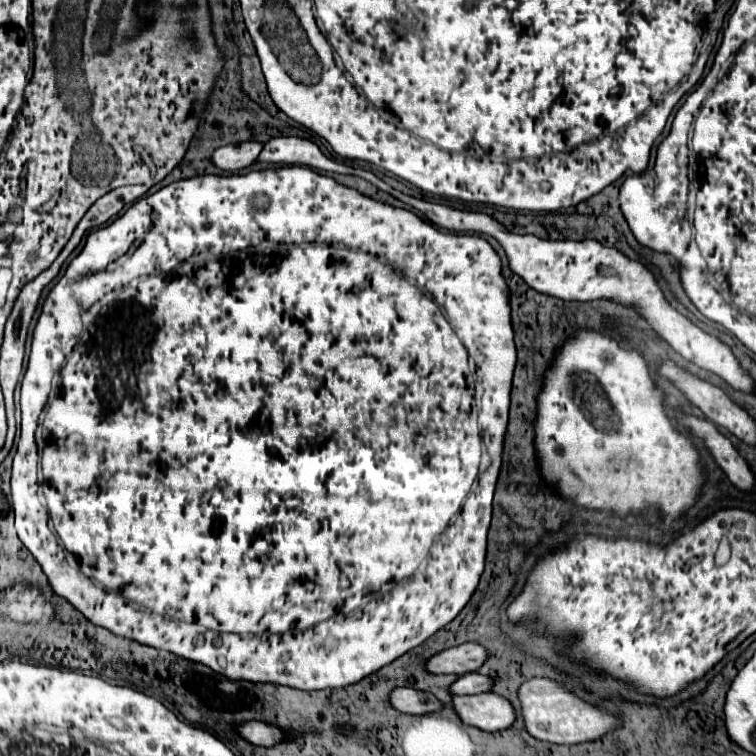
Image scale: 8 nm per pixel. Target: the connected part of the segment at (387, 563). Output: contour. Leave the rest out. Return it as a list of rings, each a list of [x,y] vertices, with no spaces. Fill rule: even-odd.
[[[281,167],[277,171],[271,171],[271,169],[251,171],[247,175],[231,175],[231,177],[205,175],[205,177],[181,179],[177,183],[171,183],[171,185],[159,189],[157,193],[153,193],[145,199],[139,199],[135,205],[131,205],[125,211],[125,215],[115,219],[111,225],[89,233],[83,251],[69,263],[65,275],[51,289],[51,293],[47,295],[47,299],[43,303],[41,317],[39,317],[35,331],[33,331],[33,347],[31,347],[31,355],[29,355],[29,365],[27,365],[25,377],[21,381],[21,435],[19,445],[17,445],[17,453],[13,459],[13,473],[11,473],[11,497],[13,497],[14,526],[17,535],[19,535],[21,543],[31,551],[35,561],[39,561],[39,565],[41,565],[43,573],[47,575],[53,591],[59,597],[67,599],[75,609],[79,609],[93,625],[109,629],[115,635],[133,639],[141,645],[149,645],[149,647],[155,647],[159,651],[175,653],[179,657],[191,659],[191,661],[201,663],[201,665],[207,665],[215,673],[227,677],[229,681],[273,683],[273,685],[285,685],[285,687],[303,689],[303,691],[339,689],[339,687],[353,685],[353,683],[361,681],[363,677],[379,671],[381,667],[389,665],[391,661],[395,661],[403,653],[411,651],[413,647],[421,645],[433,633],[437,633],[447,623],[451,623],[459,615],[459,611],[467,605],[473,591],[477,589],[479,577],[481,577],[483,567],[485,567],[487,529],[491,523],[492,502],[498,480],[499,465],[501,465],[503,435],[505,435],[505,425],[507,425],[507,417],[509,417],[509,393],[511,393],[511,377],[513,377],[513,369],[515,369],[515,359],[517,357],[515,357],[515,343],[513,343],[513,329],[511,329],[511,315],[509,315],[509,289],[507,289],[507,283],[501,275],[501,259],[483,237],[455,235],[455,233],[439,231],[437,227],[433,227],[427,221],[423,221],[421,217],[417,217],[413,211],[397,209],[397,207],[373,201],[355,189],[339,185],[333,177],[315,173],[309,167]],[[133,269],[149,269],[149,277],[145,277],[145,281],[141,277],[135,277],[129,281],[129,285],[125,285],[125,277],[129,277],[129,273],[133,273]],[[107,291],[117,291],[117,293],[121,291],[123,301],[115,301],[107,309],[107,313],[93,317],[93,323],[87,323],[89,327],[85,327],[85,333],[81,333],[81,325],[79,325],[81,319],[79,317],[95,301],[99,301]],[[55,373],[61,375],[59,377],[59,393],[49,403],[47,417],[43,421],[45,445],[43,445],[43,455],[41,455],[41,467],[43,467],[43,479],[45,479],[43,481],[43,491],[45,491],[45,501],[47,501],[47,509],[45,509],[39,503],[38,497],[40,455],[37,441],[35,441],[35,431],[37,431],[41,411],[48,402]],[[481,443],[485,443],[486,450],[493,457],[493,465],[479,476],[478,489],[471,493],[469,489],[471,489],[471,485],[477,477],[477,469],[479,469]],[[50,517],[53,521],[53,527],[55,527],[55,533],[49,527]]]

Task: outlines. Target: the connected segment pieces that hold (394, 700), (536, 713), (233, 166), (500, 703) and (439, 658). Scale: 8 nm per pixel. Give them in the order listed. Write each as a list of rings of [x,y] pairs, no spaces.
[[[395,687],[389,693],[389,705],[399,713],[411,713],[411,715],[423,715],[441,709],[441,703],[431,693],[409,687]]]
[[[551,679],[525,681],[517,691],[517,699],[519,699],[519,711],[525,723],[525,731],[539,741],[561,743],[561,745],[593,741],[621,723],[617,715],[609,715],[607,711],[587,705],[575,693],[565,691],[559,683]]]
[[[247,141],[247,143],[241,143],[241,145],[227,145],[227,147],[219,147],[211,161],[215,167],[219,167],[221,171],[227,171],[227,173],[235,173],[235,171],[241,171],[245,167],[249,167],[251,163],[257,161],[259,153],[261,153],[261,143],[255,143],[255,141]]]
[[[493,693],[453,697],[453,711],[465,725],[473,725],[481,731],[501,731],[515,721],[511,703]]]
[[[463,643],[459,647],[445,649],[425,663],[427,673],[435,675],[467,675],[477,671],[487,657],[487,651],[483,645],[477,643]]]

